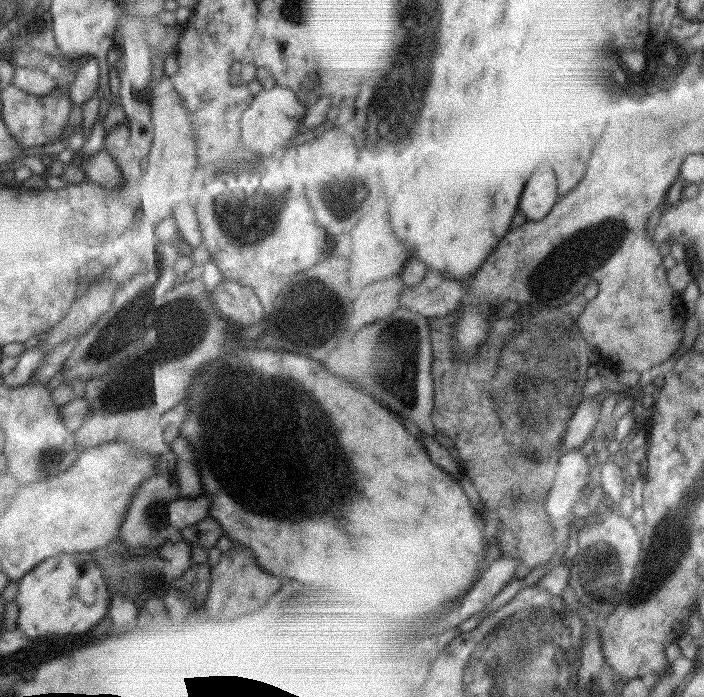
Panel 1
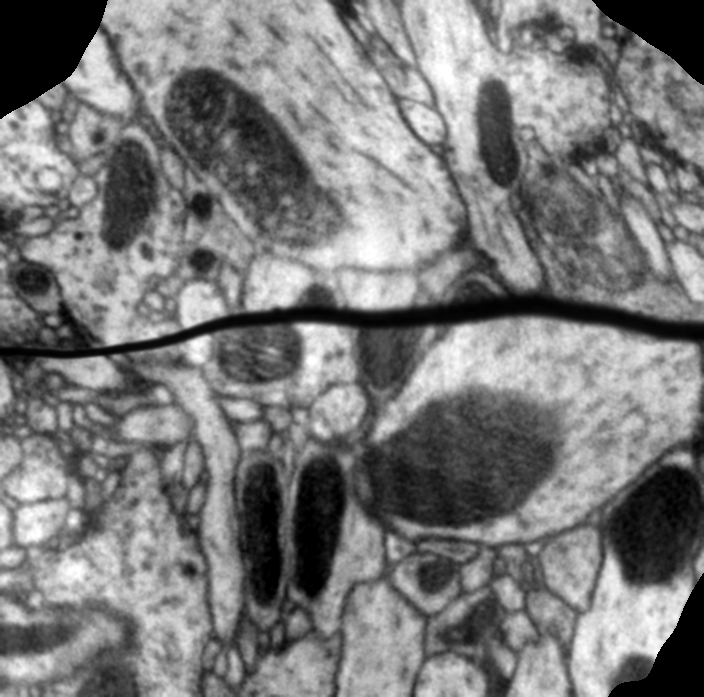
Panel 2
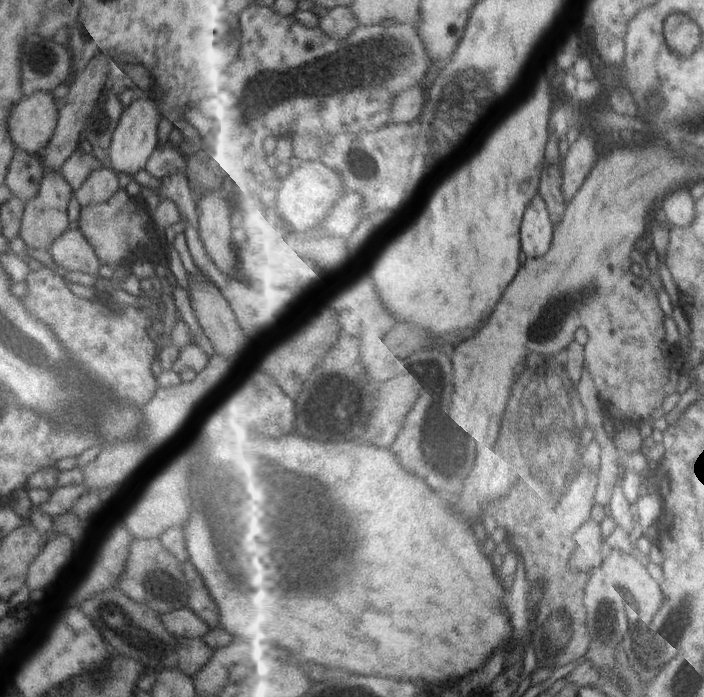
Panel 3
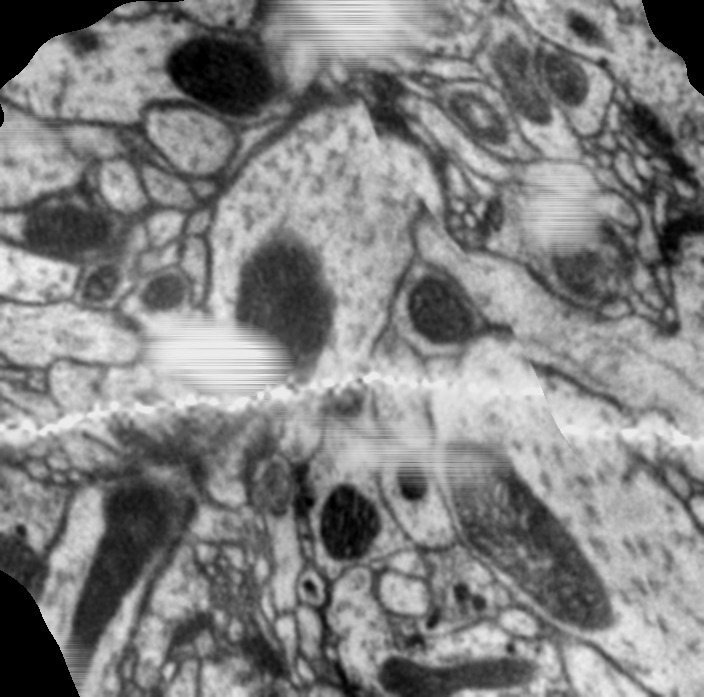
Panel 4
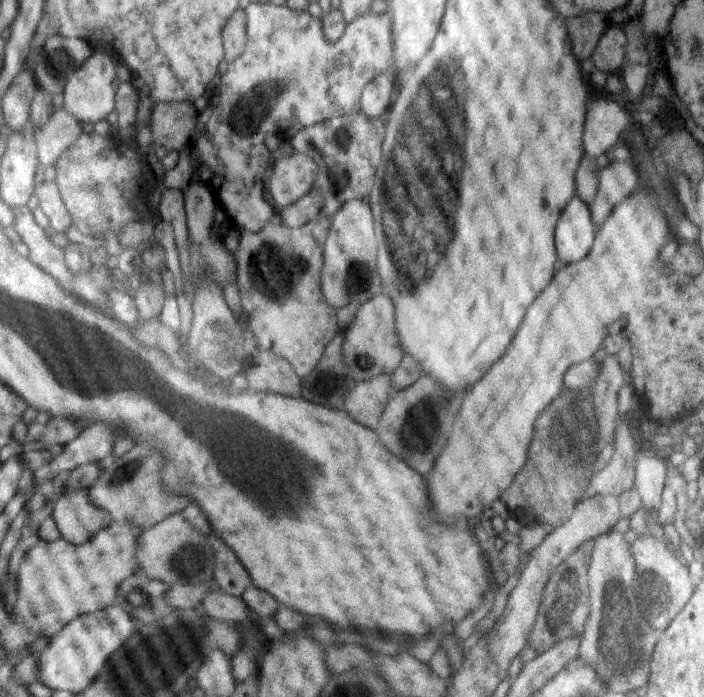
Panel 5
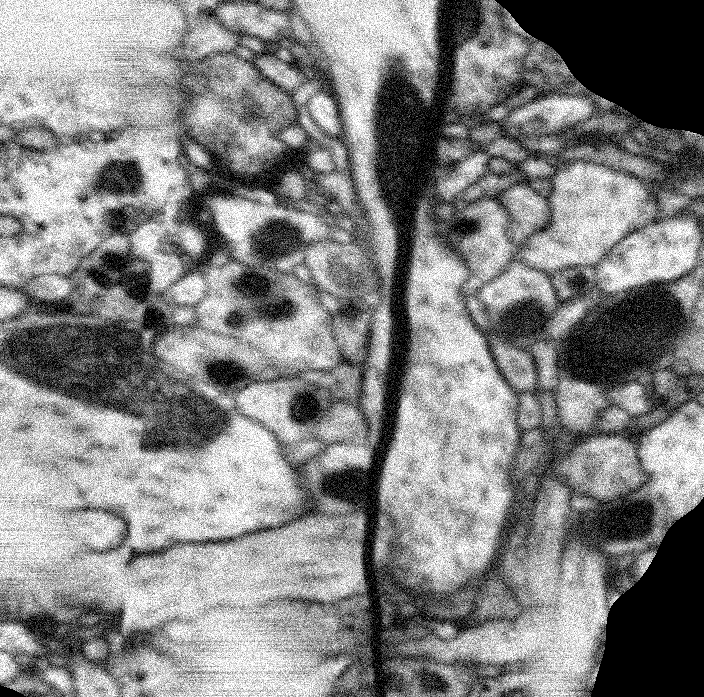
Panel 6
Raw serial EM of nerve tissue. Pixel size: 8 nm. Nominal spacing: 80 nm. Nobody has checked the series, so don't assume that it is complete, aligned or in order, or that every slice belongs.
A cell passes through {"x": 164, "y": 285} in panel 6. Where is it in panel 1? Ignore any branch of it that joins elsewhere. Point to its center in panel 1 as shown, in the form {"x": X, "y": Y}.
{"x": 276, "y": 116}

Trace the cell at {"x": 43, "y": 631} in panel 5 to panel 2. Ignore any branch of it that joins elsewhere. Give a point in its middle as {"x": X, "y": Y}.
{"x": 382, "y": 660}

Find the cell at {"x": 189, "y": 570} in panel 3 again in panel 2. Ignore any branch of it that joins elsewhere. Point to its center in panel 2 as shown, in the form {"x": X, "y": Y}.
{"x": 462, "y": 552}

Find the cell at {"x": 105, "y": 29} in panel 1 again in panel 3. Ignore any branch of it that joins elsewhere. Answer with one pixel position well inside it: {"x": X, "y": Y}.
{"x": 134, "y": 141}

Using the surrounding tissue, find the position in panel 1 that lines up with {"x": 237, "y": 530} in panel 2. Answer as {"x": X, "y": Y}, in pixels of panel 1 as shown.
{"x": 106, "y": 312}

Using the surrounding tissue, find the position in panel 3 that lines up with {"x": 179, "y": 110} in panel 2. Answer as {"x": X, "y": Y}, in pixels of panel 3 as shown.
{"x": 464, "y": 83}

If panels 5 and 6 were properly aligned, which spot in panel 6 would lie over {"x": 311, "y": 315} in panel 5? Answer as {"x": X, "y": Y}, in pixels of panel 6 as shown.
{"x": 276, "y": 349}

